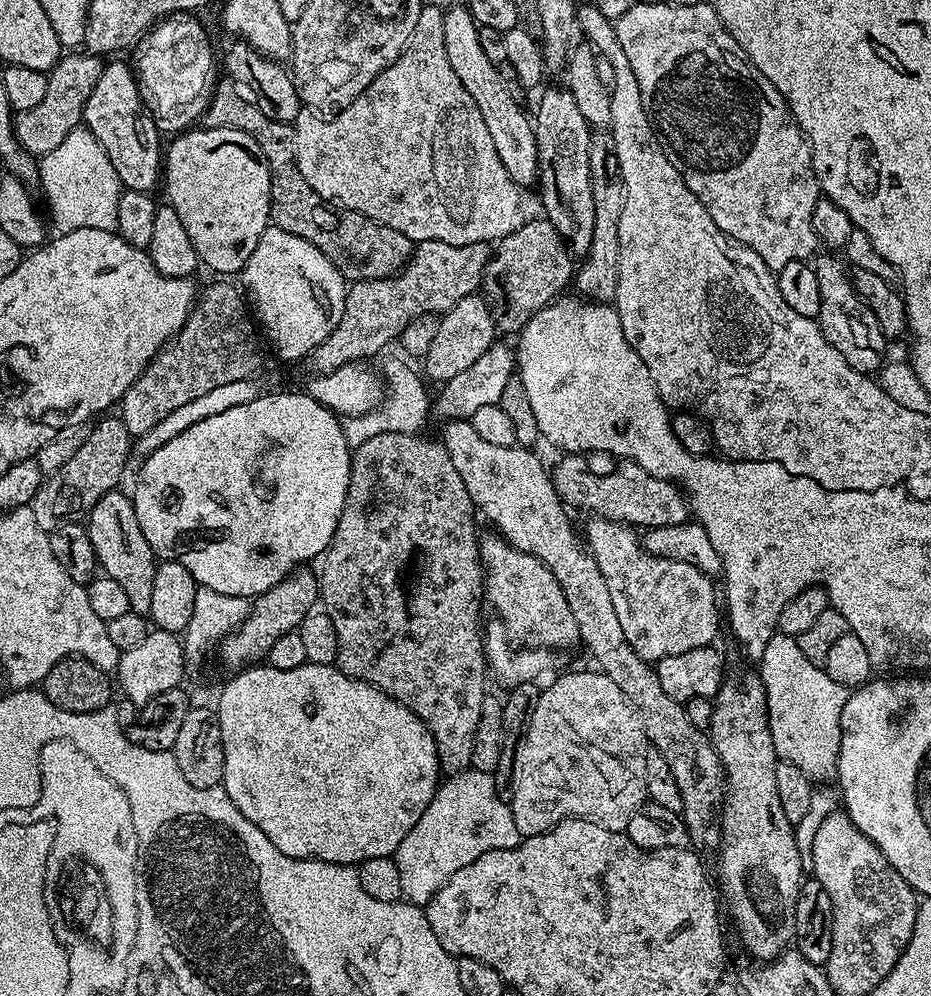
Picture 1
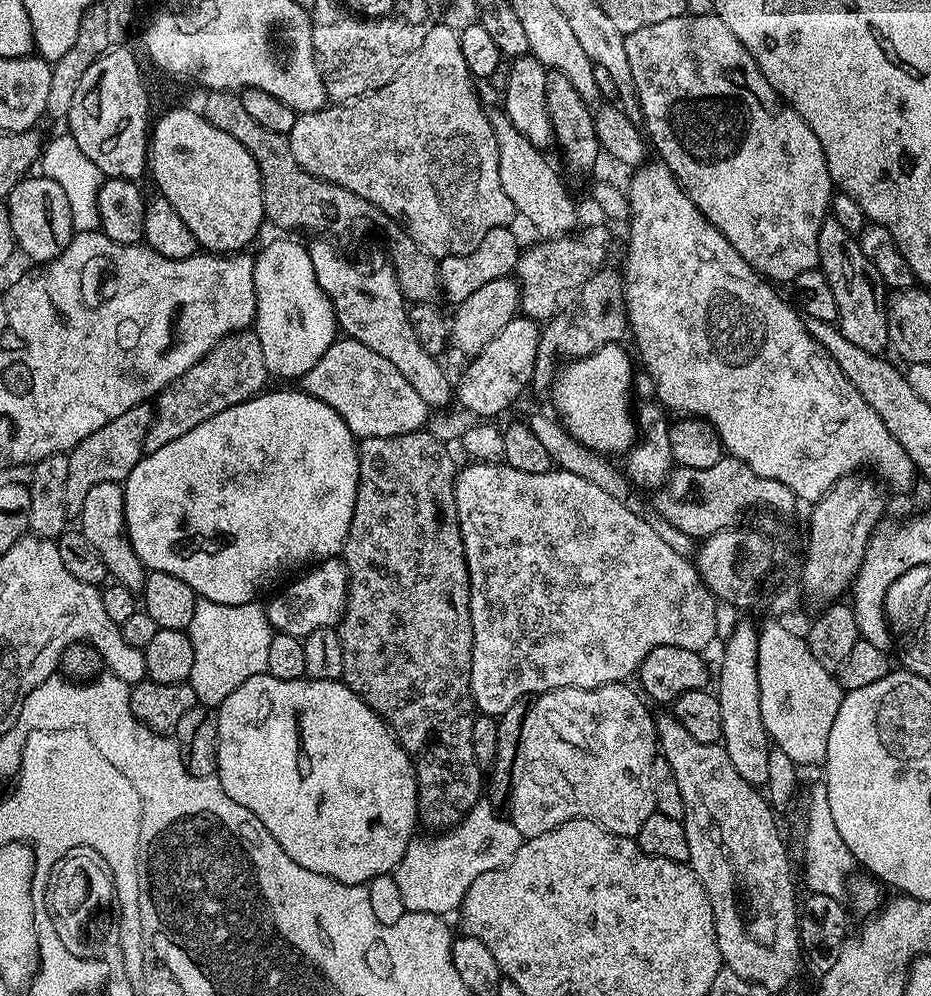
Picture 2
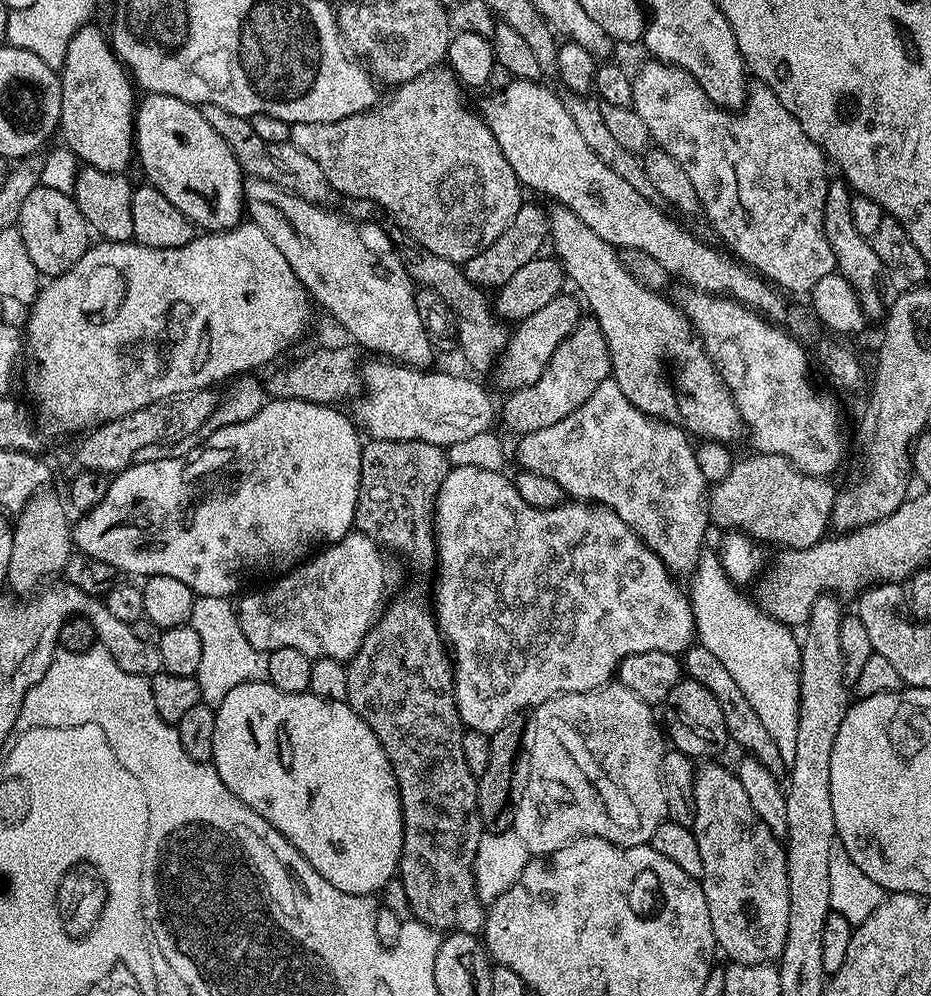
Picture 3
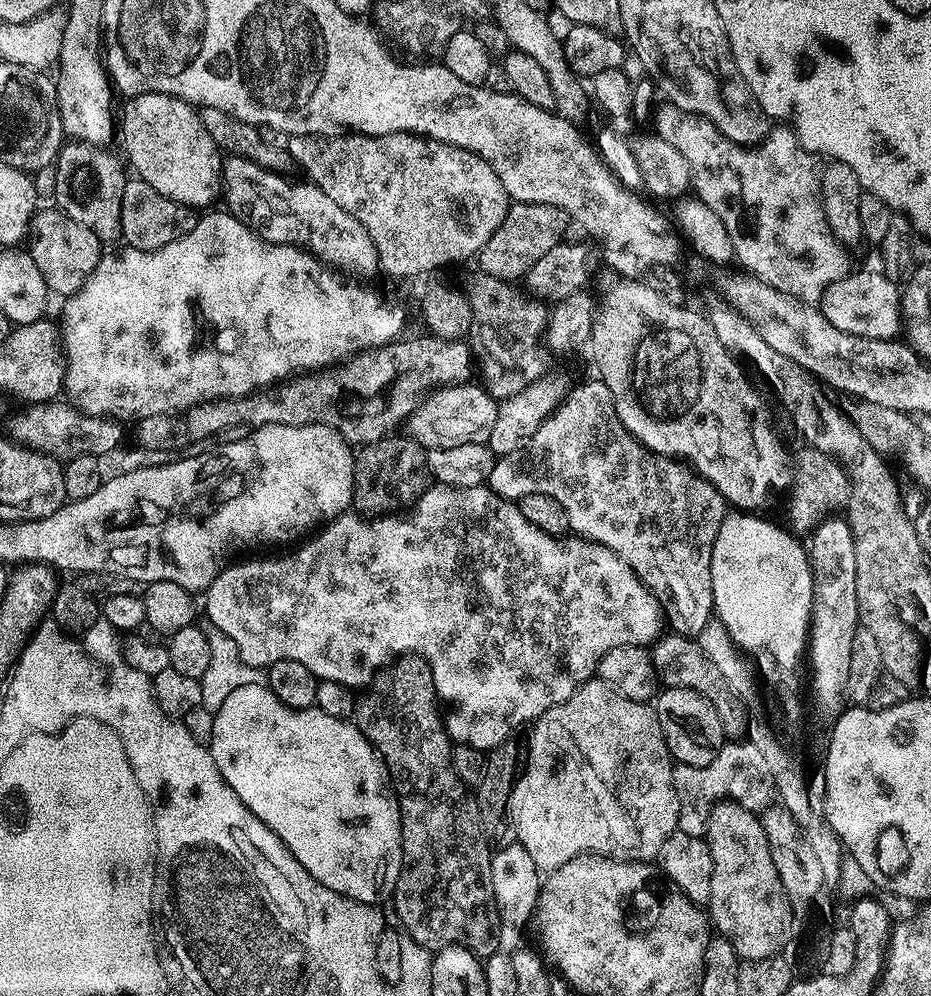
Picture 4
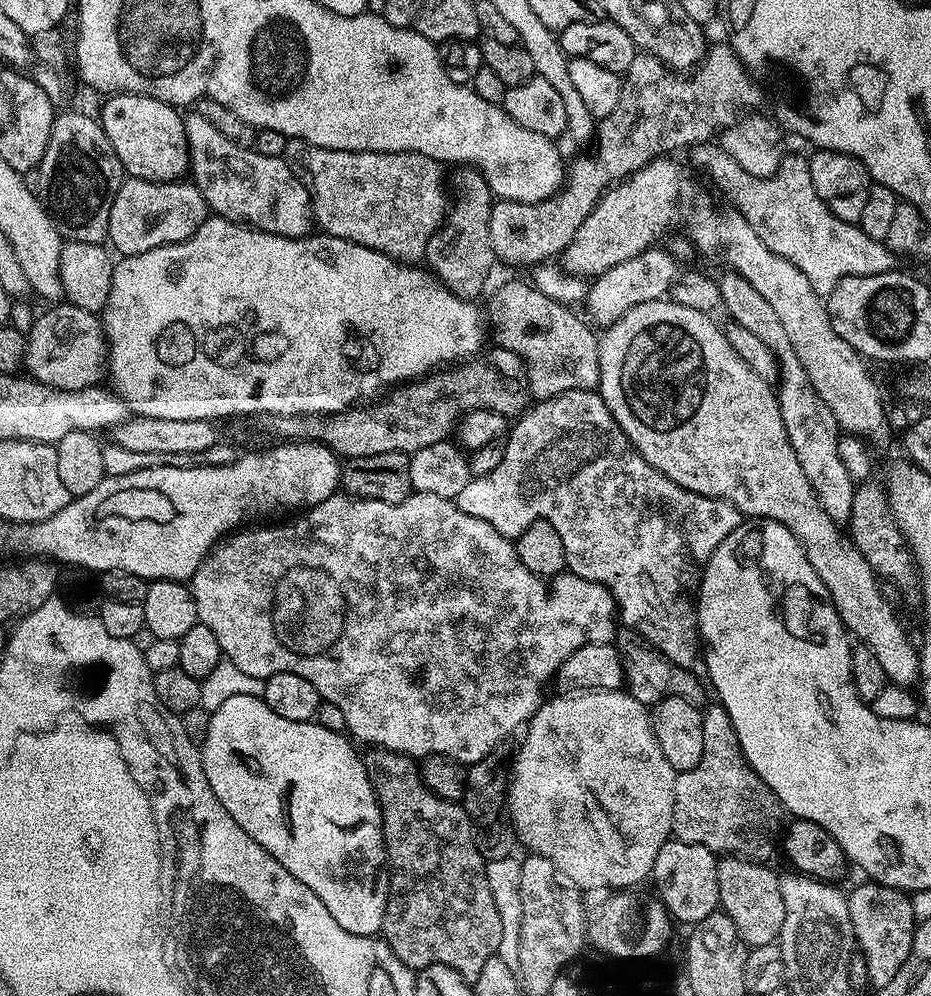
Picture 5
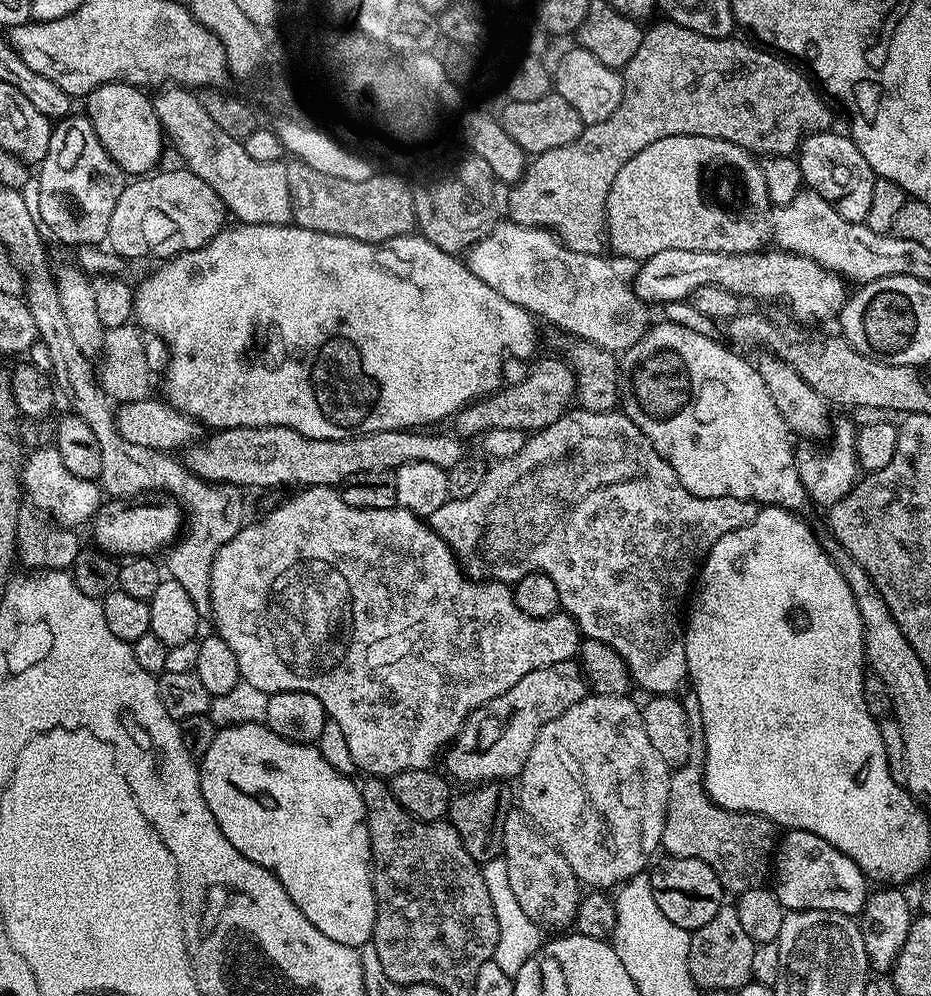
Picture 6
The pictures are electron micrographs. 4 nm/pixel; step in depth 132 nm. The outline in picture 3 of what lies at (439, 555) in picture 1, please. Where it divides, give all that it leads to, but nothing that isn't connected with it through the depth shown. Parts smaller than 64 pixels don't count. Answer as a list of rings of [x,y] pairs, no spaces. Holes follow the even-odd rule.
[[[369,439],[361,447],[360,457],[362,466],[356,499],[355,531],[365,532],[374,543],[385,550],[393,548],[394,551],[401,552],[414,571],[431,573],[437,567],[436,499],[450,467],[447,451],[441,445],[430,442]],[[400,596],[380,613],[376,625],[352,659],[347,661],[347,704],[374,730],[400,787],[400,805],[404,815],[404,841],[398,879],[406,890],[412,916],[441,934],[450,932],[483,933],[486,906],[476,893],[474,858],[482,835],[478,812],[478,777],[466,766],[462,755],[465,727],[456,705],[454,661],[440,634],[433,609],[412,596]]]

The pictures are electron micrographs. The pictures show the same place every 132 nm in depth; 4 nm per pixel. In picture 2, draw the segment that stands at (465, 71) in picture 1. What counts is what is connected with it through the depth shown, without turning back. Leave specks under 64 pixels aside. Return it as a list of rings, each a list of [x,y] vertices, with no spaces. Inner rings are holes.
[[[502,110],[489,111],[488,121],[498,142],[498,178],[502,178],[502,190],[506,190],[506,198],[514,202],[517,213],[525,216],[541,232],[541,237],[555,238],[575,233],[576,204],[555,166],[544,157],[545,153],[535,148]]]

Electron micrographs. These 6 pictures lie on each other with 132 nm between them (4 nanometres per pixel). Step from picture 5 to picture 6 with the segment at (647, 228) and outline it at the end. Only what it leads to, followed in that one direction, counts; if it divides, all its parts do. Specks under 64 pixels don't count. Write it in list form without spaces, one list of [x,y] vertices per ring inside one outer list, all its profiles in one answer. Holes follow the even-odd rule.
[[[671,136],[650,142],[618,170],[618,178],[610,186],[606,231],[611,251],[635,262],[649,260],[662,250],[761,251],[772,236],[774,205],[768,197],[763,167],[755,162],[753,153],[722,138]]]

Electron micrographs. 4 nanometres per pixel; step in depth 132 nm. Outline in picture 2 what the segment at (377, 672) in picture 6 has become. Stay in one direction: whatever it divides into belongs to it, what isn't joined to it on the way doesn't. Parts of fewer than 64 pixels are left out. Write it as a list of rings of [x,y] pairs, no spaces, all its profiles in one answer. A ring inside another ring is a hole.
[[[468,462],[468,465],[465,468],[463,465],[456,474],[456,517],[460,523],[460,537],[464,547],[464,557],[468,567],[468,581],[470,582],[470,622],[472,623],[472,633],[474,634],[470,686],[472,687],[472,697],[476,703],[477,713],[499,718],[510,706],[514,706],[514,702],[535,697],[542,692],[553,692],[559,688],[601,688],[607,684],[618,684],[627,681],[629,679],[627,676],[635,677],[640,671],[640,663],[644,661],[646,654],[650,654],[650,650],[654,650],[658,646],[682,646],[682,650],[694,650],[695,652],[703,653],[705,651],[704,648],[711,646],[712,639],[717,639],[716,606],[718,601],[704,584],[704,579],[700,577],[700,572],[696,568],[695,563],[689,557],[678,554],[678,550],[673,550],[670,546],[666,546],[666,542],[662,542],[662,538],[658,538],[658,534],[654,534],[654,530],[644,521],[643,516],[634,514],[634,510],[630,510],[627,504],[618,502],[610,494],[606,494],[601,487],[594,486],[594,482],[586,481],[586,479],[580,478],[575,474],[561,470],[553,470],[546,474],[522,474],[522,470],[514,470],[514,466],[503,462],[494,464]],[[343,559],[322,560],[312,567],[307,569],[309,572],[305,576],[298,577],[281,596],[267,602],[268,620],[276,632],[303,638],[314,634],[314,630],[319,628],[336,628],[344,616],[344,607],[348,601],[348,569],[344,567]]]

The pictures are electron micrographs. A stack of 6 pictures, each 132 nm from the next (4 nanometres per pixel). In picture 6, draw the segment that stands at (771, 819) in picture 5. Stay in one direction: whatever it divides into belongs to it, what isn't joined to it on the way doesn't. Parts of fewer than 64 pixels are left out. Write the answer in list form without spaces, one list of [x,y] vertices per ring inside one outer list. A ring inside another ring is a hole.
[[[691,694],[683,697],[684,708],[688,712],[688,725],[692,728],[692,741],[690,742],[690,758],[678,769],[675,769],[668,778],[668,805],[666,806],[666,822],[662,830],[662,838],[660,839],[660,848],[667,853],[668,856],[677,856],[678,858],[698,858],[702,862],[706,862],[706,866],[710,866],[710,870],[714,870],[714,874],[718,874],[718,882],[723,886],[725,893],[739,894],[750,890],[751,888],[759,888],[765,883],[764,879],[769,879],[770,869],[774,864],[774,853],[778,847],[778,828],[772,821],[766,819],[765,816],[759,816],[753,812],[731,812],[725,808],[720,808],[708,797],[708,792],[704,789],[704,731],[702,730],[702,714],[698,706],[698,698]]]

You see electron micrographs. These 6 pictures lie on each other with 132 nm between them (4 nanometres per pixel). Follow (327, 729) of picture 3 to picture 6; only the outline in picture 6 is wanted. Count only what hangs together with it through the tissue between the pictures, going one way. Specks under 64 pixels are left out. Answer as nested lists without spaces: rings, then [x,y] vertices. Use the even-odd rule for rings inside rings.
[[[263,722],[221,727],[216,733],[214,742],[210,742],[210,750],[206,750],[206,754],[199,757],[198,767],[202,798],[206,798],[206,806],[210,806],[210,814],[214,814],[214,822],[218,822],[230,846],[234,846],[234,850],[250,858],[250,862],[258,862],[258,866],[273,872],[282,882],[286,894],[290,894],[290,898],[298,906],[298,910],[302,910],[302,914],[306,914],[306,918],[310,918],[310,922],[318,926],[318,930],[322,930],[326,938],[354,949],[359,949],[361,944],[369,943],[376,921],[376,899],[372,889],[372,847],[368,837],[368,822],[364,814],[364,800],[360,797],[357,781],[334,770],[334,766],[330,766],[330,762],[322,758],[319,747],[312,744],[294,744],[291,740],[274,734]]]

